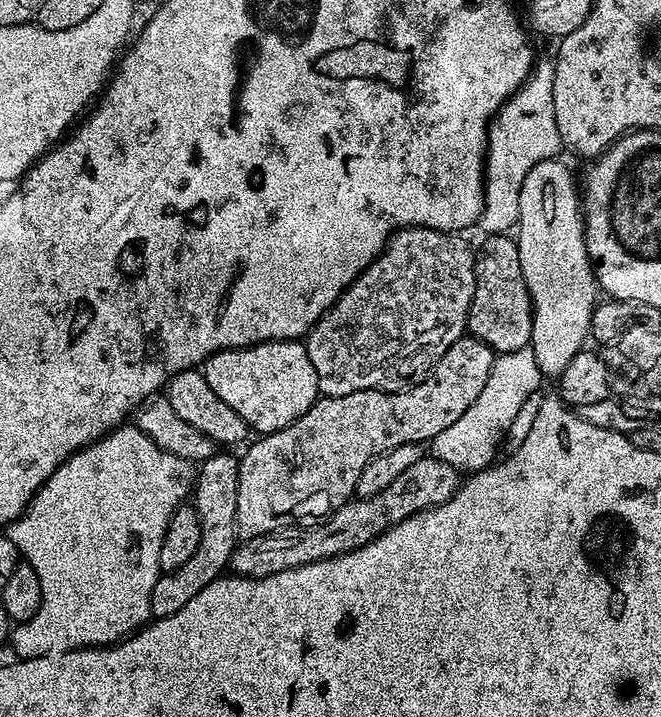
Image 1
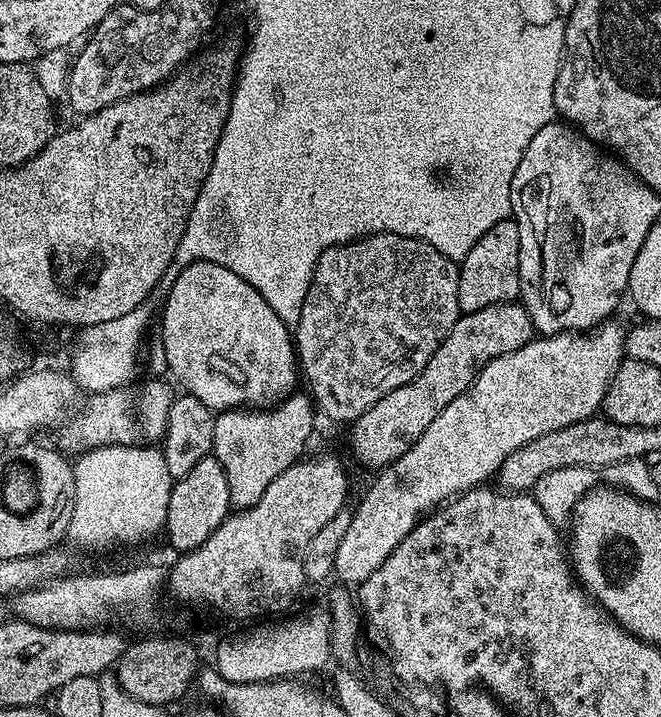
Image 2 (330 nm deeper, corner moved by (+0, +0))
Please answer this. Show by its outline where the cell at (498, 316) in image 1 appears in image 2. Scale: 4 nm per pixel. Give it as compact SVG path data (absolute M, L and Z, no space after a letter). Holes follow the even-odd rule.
M509 218L490 226L474 246L470 254L459 261L458 306L461 313L482 310L495 304L510 304L520 300L520 235L515 219Z

